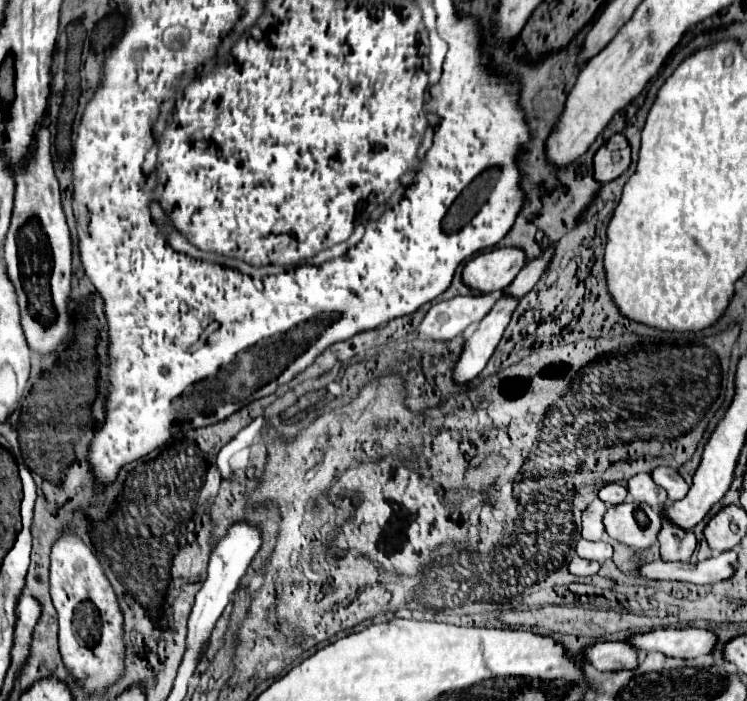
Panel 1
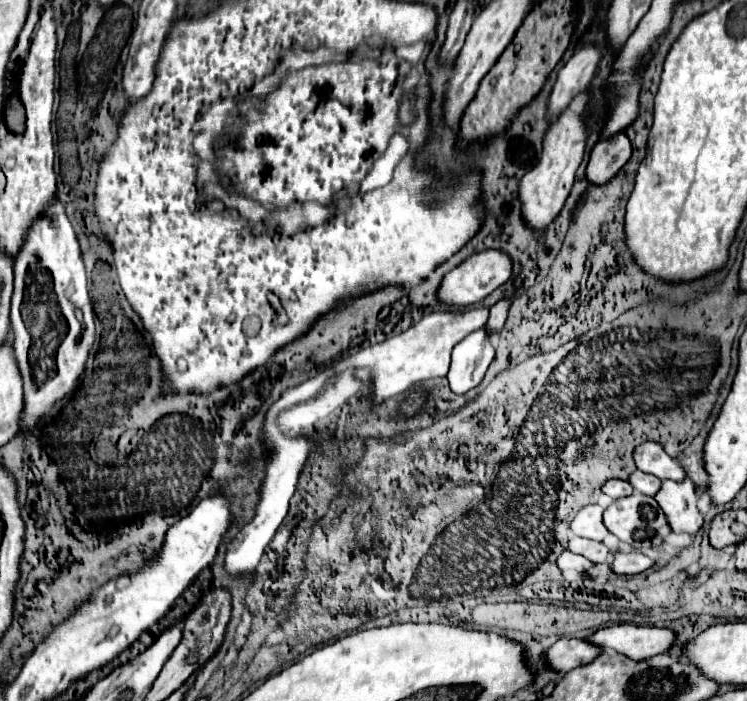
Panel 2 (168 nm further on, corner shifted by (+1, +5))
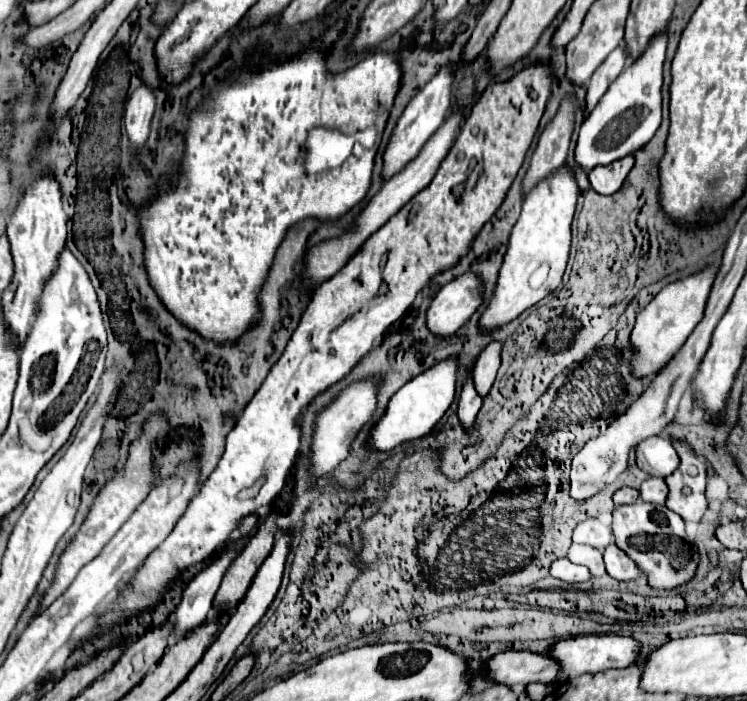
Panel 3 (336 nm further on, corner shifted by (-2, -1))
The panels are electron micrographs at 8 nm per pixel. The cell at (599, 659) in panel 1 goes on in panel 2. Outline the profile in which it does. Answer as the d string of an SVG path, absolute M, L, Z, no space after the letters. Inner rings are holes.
M561 638L547 650L547 660L557 672L569 672L577 666L585 666L597 658L603 650L593 646L589 640Z

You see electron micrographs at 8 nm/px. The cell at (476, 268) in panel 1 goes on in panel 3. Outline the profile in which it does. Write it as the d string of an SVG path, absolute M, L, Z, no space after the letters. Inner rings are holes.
M464 274L464 278L456 278L456 282L450 282L436 294L428 308L426 326L434 336L452 336L480 304L480 282L472 274Z

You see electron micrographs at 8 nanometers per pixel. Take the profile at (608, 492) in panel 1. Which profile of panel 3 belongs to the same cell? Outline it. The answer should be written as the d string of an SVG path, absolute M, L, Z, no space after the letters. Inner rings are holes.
M620 488L616 494L614 494L614 504L632 504L638 500L638 490L634 488Z

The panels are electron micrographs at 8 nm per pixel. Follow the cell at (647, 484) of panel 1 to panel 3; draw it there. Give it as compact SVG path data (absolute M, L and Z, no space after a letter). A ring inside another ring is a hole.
M648 478L640 486L640 498L644 502L664 504L666 502L666 496L668 496L668 486L666 486L664 478Z

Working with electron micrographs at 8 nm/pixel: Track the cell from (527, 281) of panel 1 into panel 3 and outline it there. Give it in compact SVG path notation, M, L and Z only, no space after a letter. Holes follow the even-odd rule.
M492 342L484 348L484 352L480 354L480 358L476 362L474 388L476 388L478 396L482 396L482 398L488 396L492 382L496 378L496 372L498 372L498 366L500 366L500 350L502 350L502 344Z

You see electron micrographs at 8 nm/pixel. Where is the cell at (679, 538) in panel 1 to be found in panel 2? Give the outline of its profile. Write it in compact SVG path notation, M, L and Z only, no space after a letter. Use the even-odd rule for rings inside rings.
M685 478L683 484L665 480L661 490L655 494L655 500L659 508L665 512L671 532L675 534L697 534L699 532L703 518L697 508L695 486L689 478Z

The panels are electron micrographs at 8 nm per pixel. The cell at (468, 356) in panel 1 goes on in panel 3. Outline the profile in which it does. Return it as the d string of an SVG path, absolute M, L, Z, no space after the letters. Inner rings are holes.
M468 378L464 388L462 388L460 404L458 404L458 420L460 420L464 430L468 430L468 432L474 430L480 406L482 406L482 398L476 394L476 390L472 386L472 378Z

